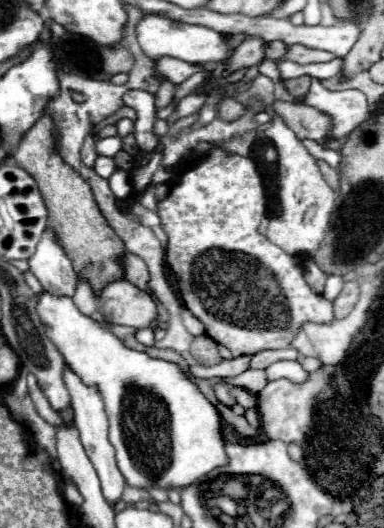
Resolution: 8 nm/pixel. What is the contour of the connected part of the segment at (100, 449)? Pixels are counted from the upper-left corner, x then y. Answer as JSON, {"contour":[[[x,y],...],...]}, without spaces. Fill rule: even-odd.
{"contour":[[[65,367],[63,381],[65,381],[65,385],[67,385],[69,393],[71,393],[71,407],[75,411],[75,427],[79,429],[79,437],[81,437],[81,443],[85,447],[85,453],[91,459],[91,463],[93,463],[93,467],[95,467],[95,471],[99,475],[103,497],[111,507],[115,507],[121,501],[125,479],[123,479],[123,475],[121,475],[121,471],[117,467],[113,445],[107,439],[107,417],[105,417],[105,411],[103,411],[103,401],[99,397],[99,391],[95,387],[83,385],[79,381],[79,377],[75,377],[75,373],[71,373],[69,367]]]}

